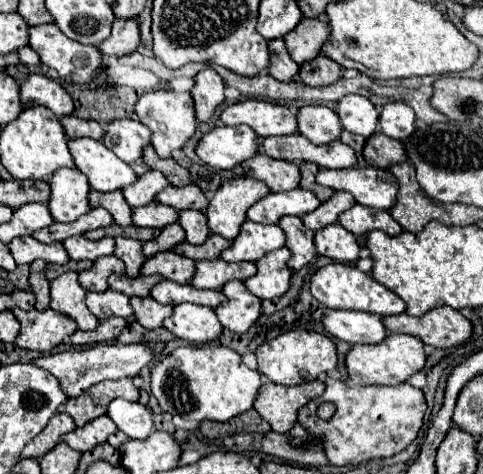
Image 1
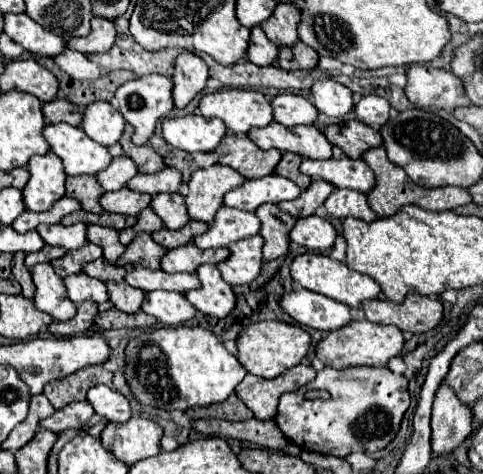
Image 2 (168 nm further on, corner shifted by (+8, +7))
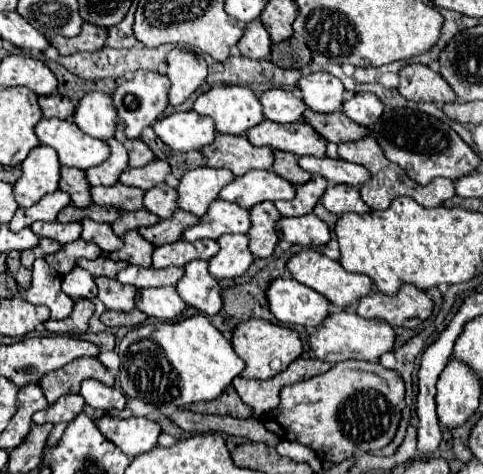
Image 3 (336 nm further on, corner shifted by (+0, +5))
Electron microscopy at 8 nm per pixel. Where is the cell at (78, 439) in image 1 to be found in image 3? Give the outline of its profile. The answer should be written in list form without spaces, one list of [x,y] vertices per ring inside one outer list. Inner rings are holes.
[[[62,395],[56,403],[34,413],[32,421],[40,423],[40,425],[42,423],[60,423],[60,421],[68,423],[72,417],[82,413],[82,407],[84,407],[82,395]]]

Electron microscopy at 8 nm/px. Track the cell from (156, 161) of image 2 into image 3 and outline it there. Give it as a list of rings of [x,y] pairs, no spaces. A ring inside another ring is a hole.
[[[116,127],[114,137],[126,147],[126,151],[128,151],[128,165],[130,167],[142,167],[142,165],[150,163],[154,159],[154,153],[148,149],[148,145],[144,145],[144,141],[140,141],[140,139],[128,139],[122,129],[124,127]]]

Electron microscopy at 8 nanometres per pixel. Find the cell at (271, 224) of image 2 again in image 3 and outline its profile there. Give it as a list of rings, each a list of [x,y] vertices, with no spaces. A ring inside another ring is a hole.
[[[272,201],[256,203],[250,209],[252,227],[248,231],[248,237],[250,237],[248,249],[252,251],[254,257],[270,257],[274,253],[274,247],[278,243],[278,233],[274,229],[274,225],[276,225],[278,217],[280,217],[280,213],[276,211]]]

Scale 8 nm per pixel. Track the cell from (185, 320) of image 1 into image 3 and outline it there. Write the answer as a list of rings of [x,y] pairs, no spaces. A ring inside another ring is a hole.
[[[156,287],[156,289],[138,289],[136,309],[148,317],[160,321],[172,321],[184,311],[186,303],[180,299],[174,287]]]

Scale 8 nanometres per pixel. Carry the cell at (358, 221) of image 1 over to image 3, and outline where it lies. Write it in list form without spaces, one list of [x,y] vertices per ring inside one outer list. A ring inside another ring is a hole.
[[[330,185],[320,203],[330,211],[330,213],[348,213],[348,211],[354,211],[354,213],[368,213],[370,207],[360,199],[360,193],[356,187],[352,185]]]

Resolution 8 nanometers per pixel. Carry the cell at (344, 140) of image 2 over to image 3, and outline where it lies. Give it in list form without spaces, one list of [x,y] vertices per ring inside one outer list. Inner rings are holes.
[[[310,109],[304,111],[304,119],[328,141],[332,143],[344,143],[344,141],[356,141],[364,137],[368,131],[360,125],[352,123],[342,111],[336,113],[314,113]]]

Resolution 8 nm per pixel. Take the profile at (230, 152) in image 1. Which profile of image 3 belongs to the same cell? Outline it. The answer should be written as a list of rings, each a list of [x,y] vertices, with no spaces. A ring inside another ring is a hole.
[[[180,111],[152,123],[154,133],[174,151],[192,151],[210,145],[216,137],[212,119],[196,111]]]

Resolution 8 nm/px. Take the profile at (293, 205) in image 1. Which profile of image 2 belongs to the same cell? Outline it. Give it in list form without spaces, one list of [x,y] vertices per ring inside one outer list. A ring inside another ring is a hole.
[[[268,175],[264,179],[246,181],[240,189],[230,191],[224,197],[226,207],[242,209],[242,211],[256,211],[264,203],[282,203],[300,197],[302,189],[280,175]]]

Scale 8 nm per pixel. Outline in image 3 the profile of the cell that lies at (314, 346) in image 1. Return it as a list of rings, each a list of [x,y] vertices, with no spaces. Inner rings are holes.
[[[248,319],[236,325],[230,343],[236,355],[246,363],[244,371],[240,373],[240,377],[246,377],[246,379],[268,379],[270,375],[284,371],[284,367],[288,367],[288,363],[298,359],[302,353],[302,341],[296,331],[274,325],[264,319]]]

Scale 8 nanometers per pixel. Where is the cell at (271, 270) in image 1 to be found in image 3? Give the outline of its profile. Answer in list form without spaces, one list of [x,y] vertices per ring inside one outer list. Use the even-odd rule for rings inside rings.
[[[222,235],[218,239],[220,251],[208,261],[208,271],[216,279],[232,279],[246,273],[254,261],[248,251],[248,235]]]

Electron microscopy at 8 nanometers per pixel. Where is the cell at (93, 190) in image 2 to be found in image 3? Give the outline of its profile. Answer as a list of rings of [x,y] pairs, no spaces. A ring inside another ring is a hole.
[[[62,167],[60,169],[60,189],[66,191],[76,207],[88,207],[92,201],[88,199],[90,185],[84,179],[84,171],[72,169],[72,167]]]

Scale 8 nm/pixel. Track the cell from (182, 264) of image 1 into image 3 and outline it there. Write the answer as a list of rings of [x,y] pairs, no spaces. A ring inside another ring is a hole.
[[[128,231],[124,235],[124,247],[108,253],[108,257],[114,261],[126,261],[130,265],[150,267],[152,265],[152,251],[154,251],[154,245],[148,243],[146,239],[142,239],[138,235],[138,231]]]

